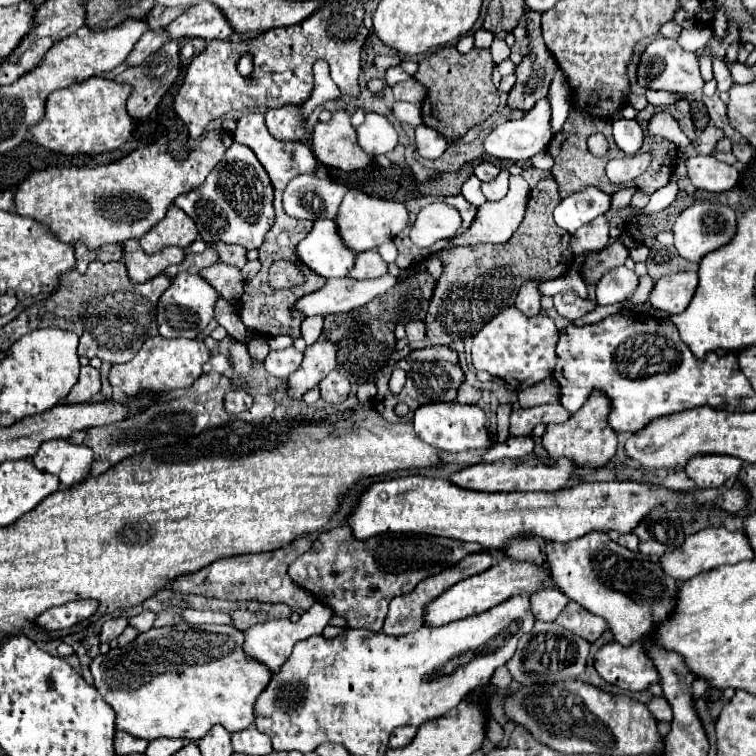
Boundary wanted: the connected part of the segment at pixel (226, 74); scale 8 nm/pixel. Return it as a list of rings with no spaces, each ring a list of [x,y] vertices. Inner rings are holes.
[[[335,1],[293,27],[279,27],[239,43],[211,41],[191,59],[183,85],[173,101],[173,109],[187,125],[189,137],[197,139],[211,121],[221,119],[231,111],[275,109],[305,103],[313,91],[313,63],[317,59],[325,59],[329,63],[331,79],[339,87],[341,95],[359,97],[357,79],[361,69],[361,47],[369,35],[363,25],[363,15],[365,11],[359,3]],[[247,51],[253,53],[255,67],[249,77],[243,77],[237,71],[237,61]]]

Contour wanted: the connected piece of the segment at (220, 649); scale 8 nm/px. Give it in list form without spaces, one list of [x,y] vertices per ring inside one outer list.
[[[179,623],[175,627],[153,627],[141,633],[125,647],[113,647],[105,655],[97,655],[89,669],[93,673],[95,689],[115,711],[115,729],[125,731],[139,739],[181,737],[187,741],[199,741],[213,725],[221,725],[227,731],[243,731],[253,723],[253,703],[265,683],[271,679],[271,671],[245,659],[241,651],[243,633],[233,625],[189,625]]]

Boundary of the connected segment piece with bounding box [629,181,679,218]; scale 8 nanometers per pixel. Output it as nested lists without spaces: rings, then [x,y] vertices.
[[[669,182],[666,186],[658,189],[650,197],[648,206],[636,214],[632,214],[629,218],[645,213],[656,213],[667,208],[676,198],[679,191],[678,184],[676,182]]]

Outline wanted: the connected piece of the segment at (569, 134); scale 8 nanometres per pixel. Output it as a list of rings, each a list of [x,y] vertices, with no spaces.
[[[573,105],[571,111],[569,111],[567,121],[565,121],[565,125],[563,125],[563,129],[553,135],[553,139],[551,139],[549,147],[547,147],[547,153],[555,159],[555,165],[551,167],[551,173],[553,173],[553,177],[555,177],[557,185],[559,185],[559,193],[561,193],[561,197],[569,197],[571,193],[577,193],[579,189],[593,185],[593,187],[597,187],[597,189],[601,189],[601,191],[613,195],[613,193],[619,191],[623,185],[611,183],[609,177],[605,175],[605,165],[607,165],[607,161],[609,161],[609,155],[597,159],[595,155],[591,155],[591,153],[587,151],[587,137],[589,137],[591,133],[603,131],[607,137],[611,137],[611,135],[609,135],[609,133],[611,133],[611,119],[597,119],[597,117],[591,117],[591,115],[575,115],[575,117],[573,117],[573,113],[585,113],[585,111],[579,111],[579,109]]]

